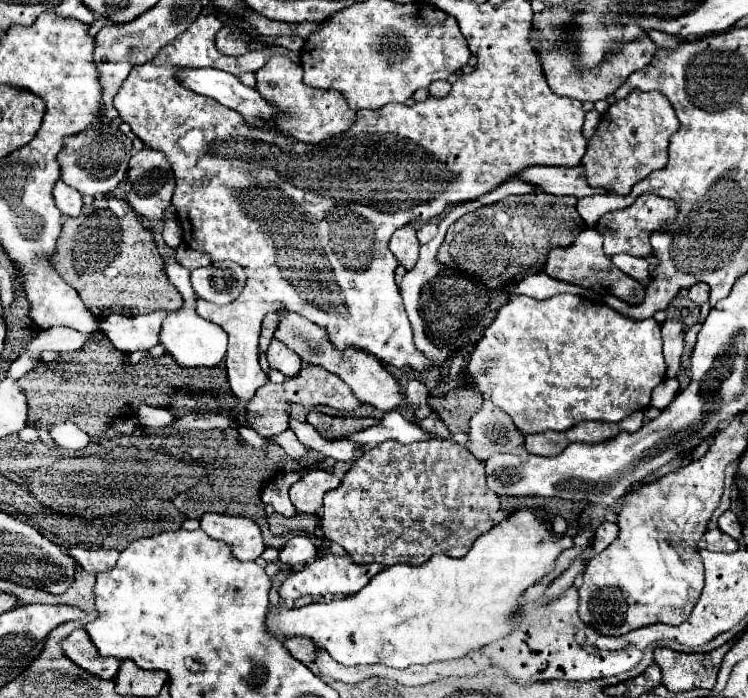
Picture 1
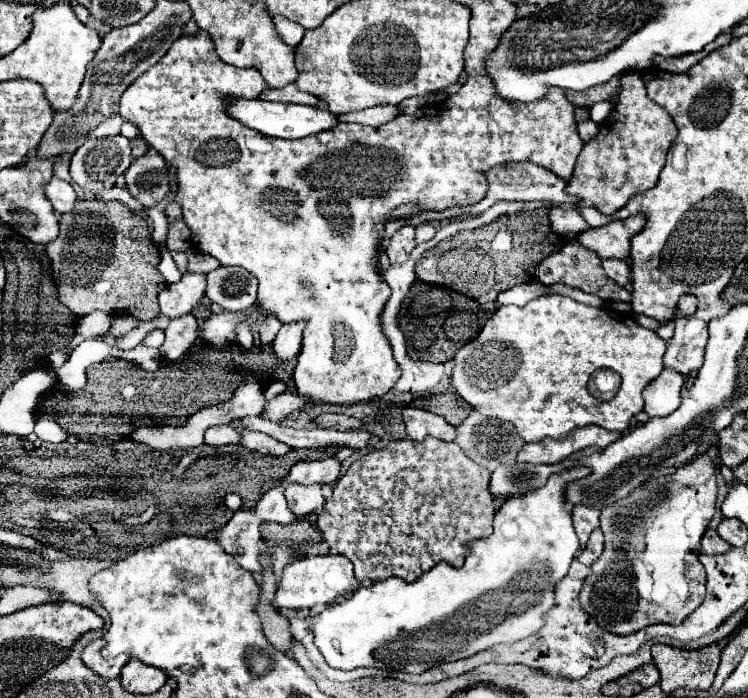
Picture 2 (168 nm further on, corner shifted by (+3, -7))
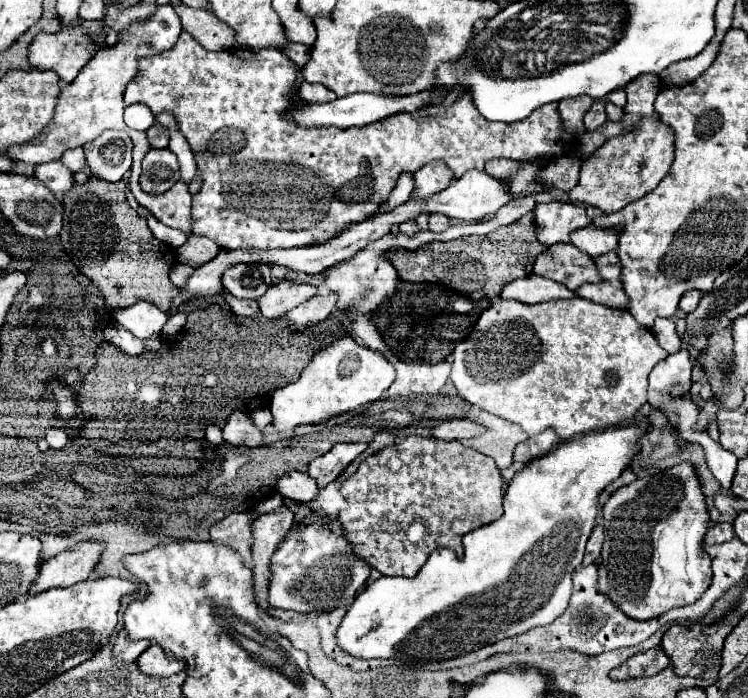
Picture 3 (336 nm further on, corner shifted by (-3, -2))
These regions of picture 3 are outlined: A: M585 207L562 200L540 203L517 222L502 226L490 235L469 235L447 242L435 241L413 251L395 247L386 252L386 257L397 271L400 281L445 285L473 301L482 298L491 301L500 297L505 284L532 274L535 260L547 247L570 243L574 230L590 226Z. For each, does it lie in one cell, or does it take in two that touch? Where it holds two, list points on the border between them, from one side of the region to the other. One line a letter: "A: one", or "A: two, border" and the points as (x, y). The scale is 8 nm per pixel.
A: two, border (532, 212), (535, 237), (546, 247)

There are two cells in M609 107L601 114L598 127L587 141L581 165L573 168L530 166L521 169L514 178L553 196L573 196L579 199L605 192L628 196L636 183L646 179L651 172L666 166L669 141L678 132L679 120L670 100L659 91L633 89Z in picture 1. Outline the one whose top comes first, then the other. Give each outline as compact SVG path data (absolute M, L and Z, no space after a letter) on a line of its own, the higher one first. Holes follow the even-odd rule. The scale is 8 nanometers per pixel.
M633 89L609 107L601 114L598 127L587 141L581 166L587 184L592 188L602 188L609 194L624 197L636 183L666 166L669 141L678 132L679 120L670 100L659 91Z
M581 165L567 168L557 166L530 166L516 173L517 180L536 186L540 191L553 196L573 196L576 199L605 193L602 188L592 188L585 180Z

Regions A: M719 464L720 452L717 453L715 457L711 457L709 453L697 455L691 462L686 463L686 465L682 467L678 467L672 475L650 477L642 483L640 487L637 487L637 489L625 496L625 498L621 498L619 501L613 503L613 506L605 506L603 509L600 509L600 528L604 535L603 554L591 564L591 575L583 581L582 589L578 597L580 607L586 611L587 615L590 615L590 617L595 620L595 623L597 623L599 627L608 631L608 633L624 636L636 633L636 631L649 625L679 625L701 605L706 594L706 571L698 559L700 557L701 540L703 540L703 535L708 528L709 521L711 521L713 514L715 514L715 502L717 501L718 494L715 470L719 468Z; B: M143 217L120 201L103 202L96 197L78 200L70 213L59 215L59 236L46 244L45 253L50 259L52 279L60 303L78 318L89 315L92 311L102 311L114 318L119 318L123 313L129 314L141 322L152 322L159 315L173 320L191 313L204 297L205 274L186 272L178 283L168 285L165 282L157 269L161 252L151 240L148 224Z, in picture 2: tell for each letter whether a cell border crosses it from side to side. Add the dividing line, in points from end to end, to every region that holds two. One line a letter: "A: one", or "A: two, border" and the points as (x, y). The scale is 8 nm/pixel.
A: one
B: two, border (167, 284), (157, 296), (157, 306), (160, 314)

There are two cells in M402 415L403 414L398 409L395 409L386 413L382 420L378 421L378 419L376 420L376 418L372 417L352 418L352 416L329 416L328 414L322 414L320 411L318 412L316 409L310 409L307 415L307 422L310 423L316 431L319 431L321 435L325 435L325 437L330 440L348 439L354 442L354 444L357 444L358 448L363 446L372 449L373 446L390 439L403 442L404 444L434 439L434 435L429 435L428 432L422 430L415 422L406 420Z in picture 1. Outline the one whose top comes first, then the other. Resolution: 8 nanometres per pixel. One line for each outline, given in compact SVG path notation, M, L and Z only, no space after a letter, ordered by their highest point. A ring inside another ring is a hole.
M310 409L307 417L307 422L330 440L345 439L346 436L365 430L378 422L378 419L372 417L329 416L316 409Z
M398 409L392 410L386 413L376 425L354 432L345 439L357 444L358 448L363 446L369 449L390 439L404 444L434 439L434 435L429 435L415 422L406 420L402 415Z

